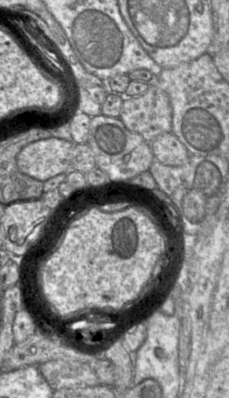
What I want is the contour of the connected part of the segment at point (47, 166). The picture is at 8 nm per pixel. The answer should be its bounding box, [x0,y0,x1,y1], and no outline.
[17,137,72,181]

